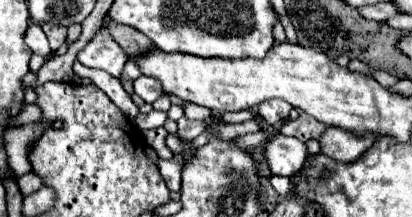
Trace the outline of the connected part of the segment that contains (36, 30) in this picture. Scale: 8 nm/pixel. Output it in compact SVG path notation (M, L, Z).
M30 24L30 26L28 26L28 30L26 30L26 34L24 34L24 42L26 42L26 46L28 46L34 54L40 54L40 56L48 56L48 54L50 54L48 40L46 40L42 28L36 26L36 24Z

